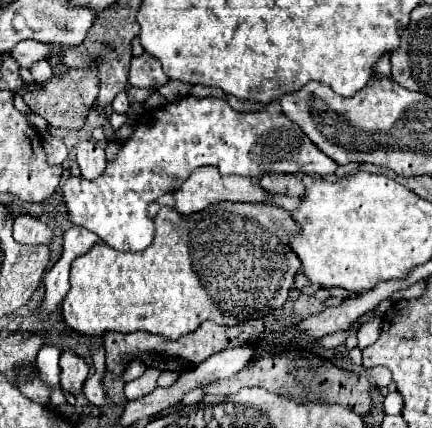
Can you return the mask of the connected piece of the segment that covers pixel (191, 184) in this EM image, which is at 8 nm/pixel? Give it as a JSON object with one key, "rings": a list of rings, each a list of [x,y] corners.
{"rings":[[[209,166],[209,168],[201,168],[195,170],[181,186],[181,190],[175,192],[175,210],[181,214],[193,214],[193,212],[201,212],[211,204],[217,202],[265,202],[269,200],[269,192],[265,192],[257,182],[253,182],[251,178],[241,178],[241,176],[221,176],[217,168]]]}

